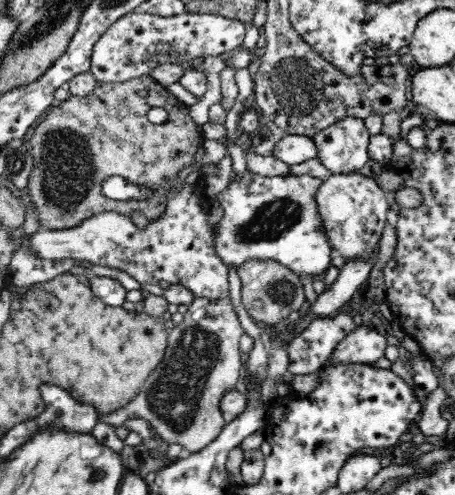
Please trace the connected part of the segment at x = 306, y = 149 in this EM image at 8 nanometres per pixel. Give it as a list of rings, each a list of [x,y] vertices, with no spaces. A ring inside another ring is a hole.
[[[283,135],[275,144],[273,155],[287,165],[302,164],[317,156],[317,146],[312,136]]]

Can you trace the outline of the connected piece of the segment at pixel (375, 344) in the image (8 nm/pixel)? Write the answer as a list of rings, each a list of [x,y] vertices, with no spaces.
[[[361,324],[354,329],[354,332],[350,332],[336,349],[322,364],[322,368],[326,365],[339,365],[340,363],[352,363],[352,364],[373,364],[384,356],[384,351],[389,346],[389,342],[386,340],[385,336],[379,332],[379,330],[374,329],[372,326],[367,326],[366,324]]]

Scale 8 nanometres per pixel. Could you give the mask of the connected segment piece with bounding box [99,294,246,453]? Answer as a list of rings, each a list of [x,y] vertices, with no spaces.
[[[229,294],[228,298],[194,299],[183,321],[169,329],[165,354],[141,391],[126,406],[102,415],[99,422],[119,427],[131,418],[142,418],[152,424],[151,429],[161,445],[176,442],[187,453],[202,450],[227,423],[218,404],[224,394],[235,390],[240,380],[239,344],[244,334]]]

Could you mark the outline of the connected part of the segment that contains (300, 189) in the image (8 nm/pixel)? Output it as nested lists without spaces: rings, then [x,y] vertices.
[[[247,170],[241,180],[230,183],[215,198],[220,201],[220,206],[224,209],[224,216],[218,222],[220,232],[215,238],[216,253],[224,264],[238,270],[253,258],[256,258],[256,261],[270,261],[272,258],[272,261],[288,267],[298,275],[322,278],[331,268],[333,260],[330,256],[333,251],[332,245],[326,235],[326,227],[318,213],[318,203],[316,203],[316,194],[323,182],[324,180],[309,174],[263,177]]]

